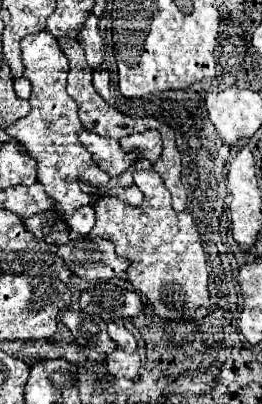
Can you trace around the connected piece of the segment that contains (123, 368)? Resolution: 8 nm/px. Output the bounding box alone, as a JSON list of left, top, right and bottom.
[106,348,140,378]

